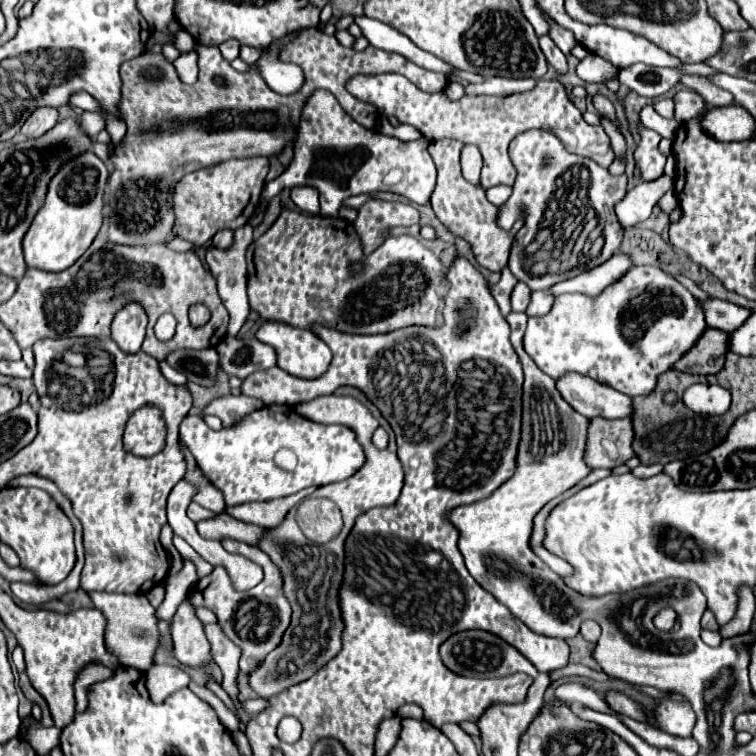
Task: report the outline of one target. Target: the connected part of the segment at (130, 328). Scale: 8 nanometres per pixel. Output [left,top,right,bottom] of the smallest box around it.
[111,302,147,352]

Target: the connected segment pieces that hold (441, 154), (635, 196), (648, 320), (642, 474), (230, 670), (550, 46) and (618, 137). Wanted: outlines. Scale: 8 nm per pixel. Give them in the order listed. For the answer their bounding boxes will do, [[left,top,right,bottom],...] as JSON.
[[431,140,517,272],[615,174,674,228],[523,266,707,396],[631,464,663,478],[205,624,251,724],[539,34,567,72],[601,118,626,158]]

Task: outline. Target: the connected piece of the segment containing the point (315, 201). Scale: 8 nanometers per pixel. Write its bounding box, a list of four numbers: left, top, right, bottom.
[303,186,319,214]

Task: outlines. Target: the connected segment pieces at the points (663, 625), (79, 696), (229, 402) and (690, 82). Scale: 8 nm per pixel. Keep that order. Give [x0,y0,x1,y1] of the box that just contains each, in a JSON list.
[[655,608,677,632],[75,663,114,712],[203,394,263,427],[681,74,735,106]]

